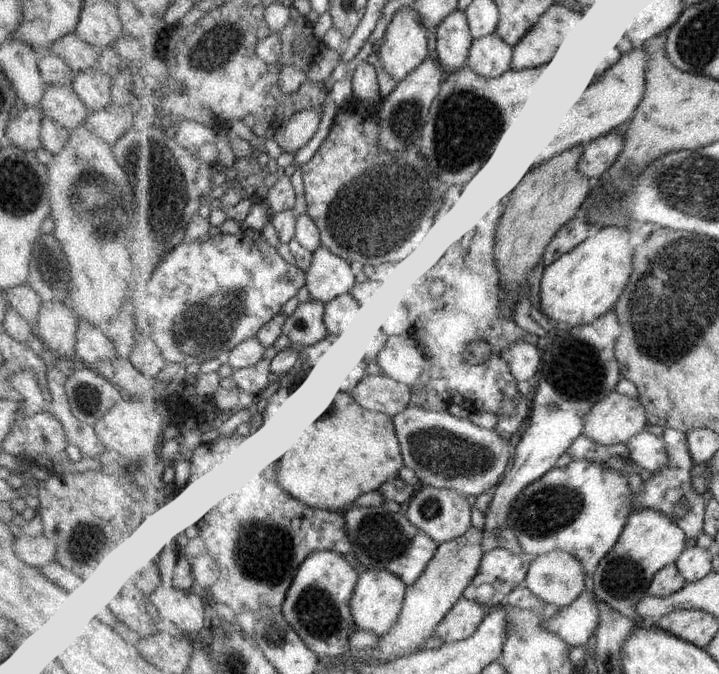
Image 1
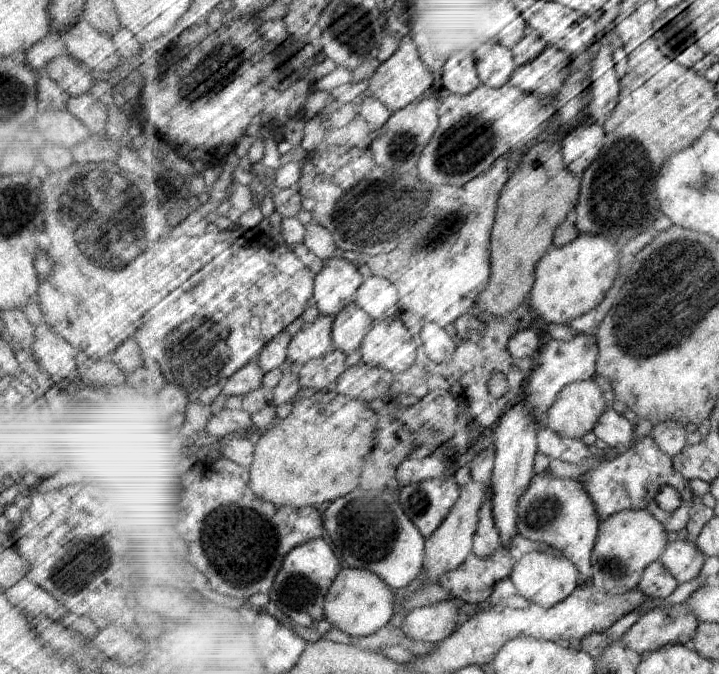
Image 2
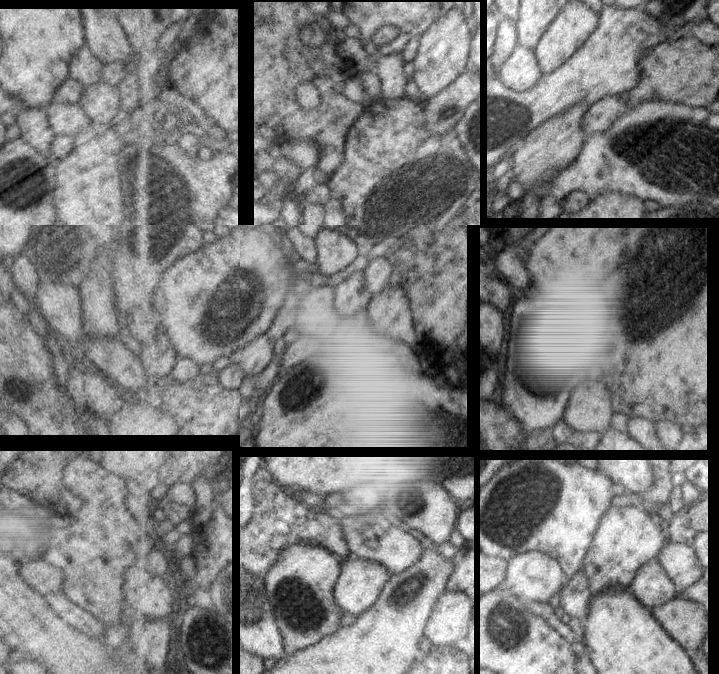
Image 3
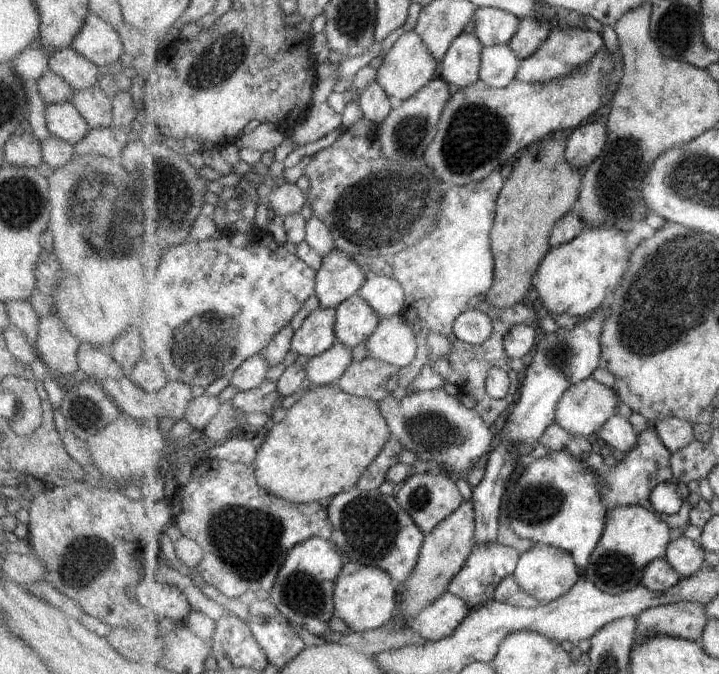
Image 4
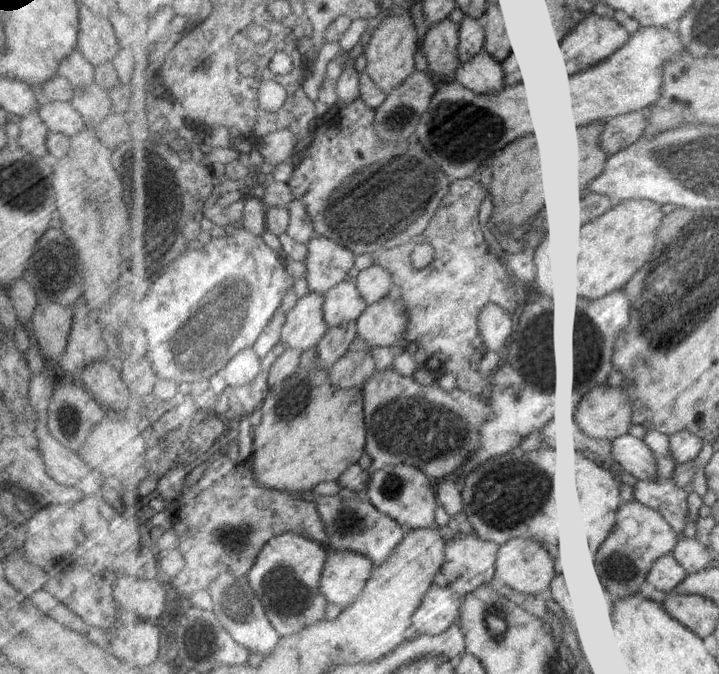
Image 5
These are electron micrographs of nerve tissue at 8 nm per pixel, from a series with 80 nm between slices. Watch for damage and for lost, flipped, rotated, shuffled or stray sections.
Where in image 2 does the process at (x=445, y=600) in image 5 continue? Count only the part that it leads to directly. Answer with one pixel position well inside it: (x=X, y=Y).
(x=434, y=624)

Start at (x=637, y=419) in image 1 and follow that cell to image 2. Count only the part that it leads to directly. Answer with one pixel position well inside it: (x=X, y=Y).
(x=580, y=406)

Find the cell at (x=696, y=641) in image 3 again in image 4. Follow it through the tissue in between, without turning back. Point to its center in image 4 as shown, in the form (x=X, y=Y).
(x=689, y=620)

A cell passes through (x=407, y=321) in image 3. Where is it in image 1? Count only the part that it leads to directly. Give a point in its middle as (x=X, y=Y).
(x=403, y=360)

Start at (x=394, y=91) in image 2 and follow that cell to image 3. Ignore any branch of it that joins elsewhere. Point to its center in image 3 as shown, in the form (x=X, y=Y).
(x=445, y=55)

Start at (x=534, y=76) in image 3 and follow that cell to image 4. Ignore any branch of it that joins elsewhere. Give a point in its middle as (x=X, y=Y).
(x=501, y=65)

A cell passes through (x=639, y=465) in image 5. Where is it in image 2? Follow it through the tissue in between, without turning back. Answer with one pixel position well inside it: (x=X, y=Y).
(x=617, y=432)

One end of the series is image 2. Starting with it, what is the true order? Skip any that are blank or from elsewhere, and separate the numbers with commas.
2, 4, 1, 5, 3

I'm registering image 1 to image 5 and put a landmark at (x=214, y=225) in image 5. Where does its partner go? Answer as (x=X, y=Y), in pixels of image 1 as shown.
(x=220, y=224)

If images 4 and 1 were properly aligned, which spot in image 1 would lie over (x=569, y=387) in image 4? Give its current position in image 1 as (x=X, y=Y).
(x=588, y=404)

